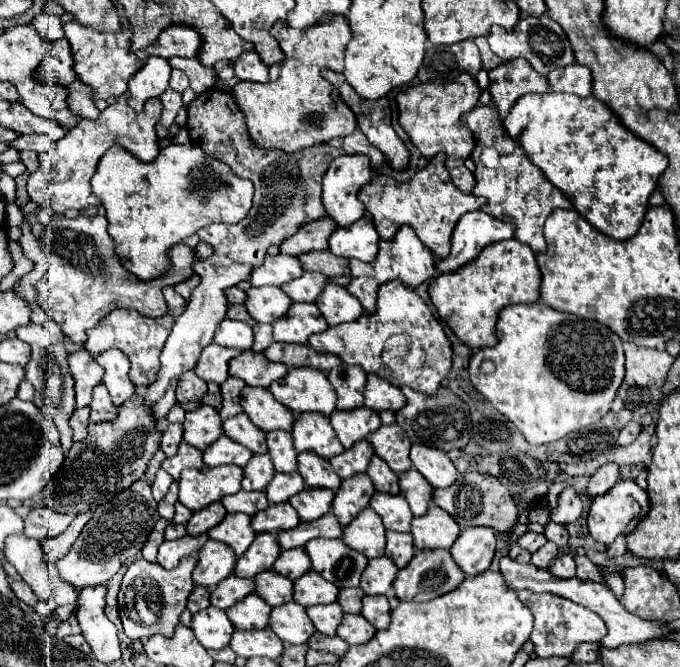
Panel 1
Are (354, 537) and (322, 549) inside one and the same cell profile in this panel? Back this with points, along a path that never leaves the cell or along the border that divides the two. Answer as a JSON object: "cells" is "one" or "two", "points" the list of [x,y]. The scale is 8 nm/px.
{"cells":"two","points":[[341,538],[346,546],[361,552],[369,559]]}

